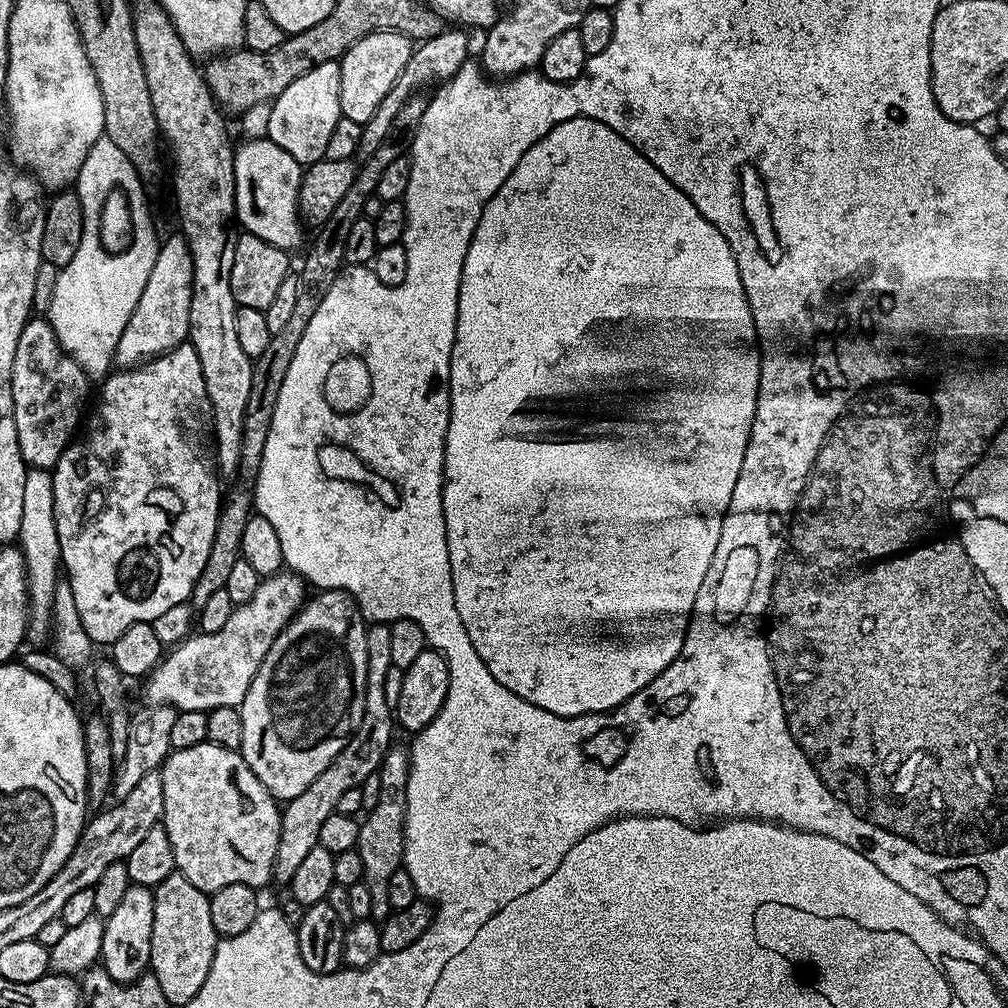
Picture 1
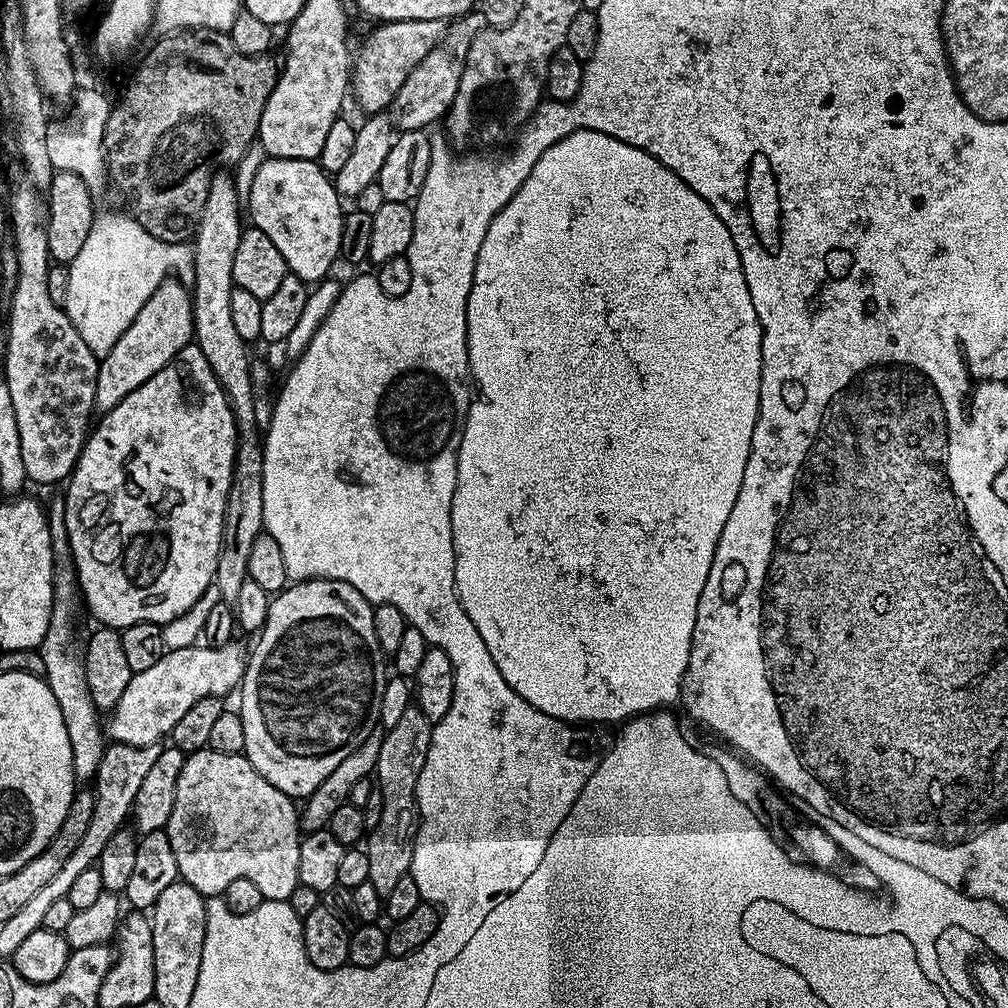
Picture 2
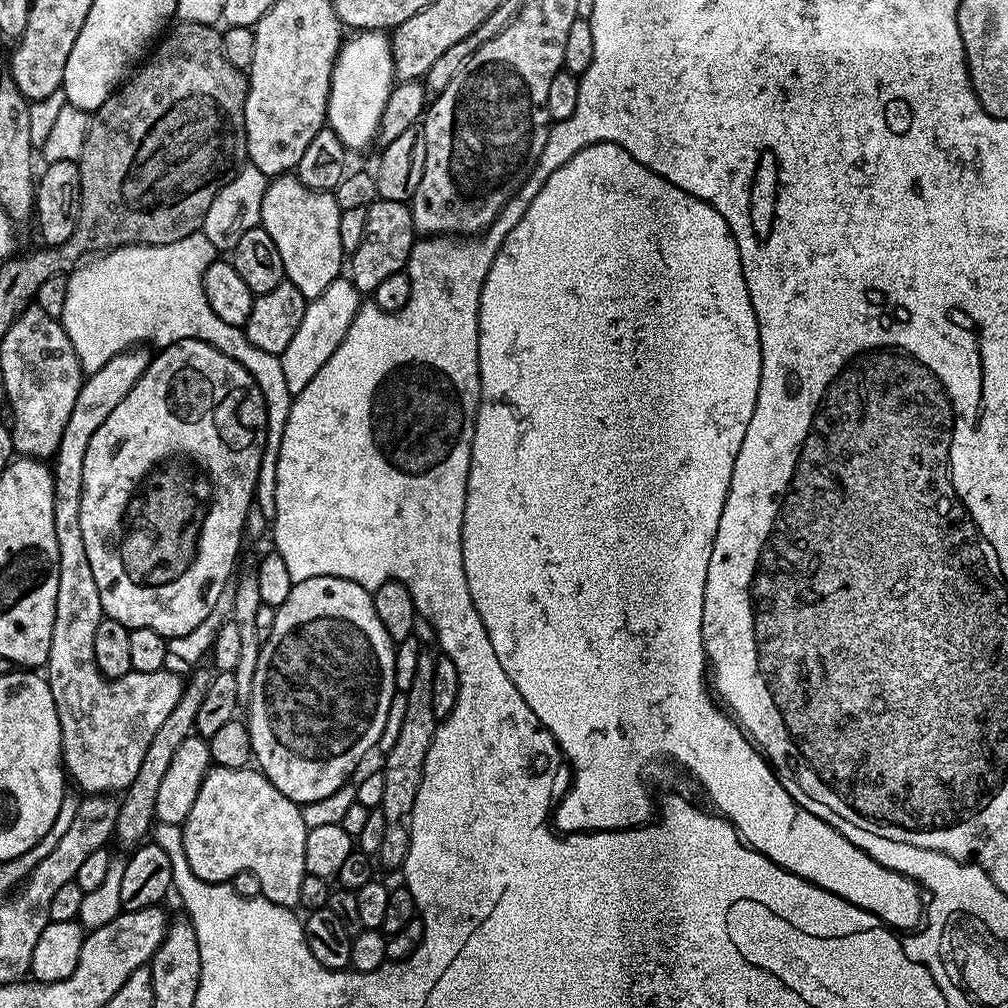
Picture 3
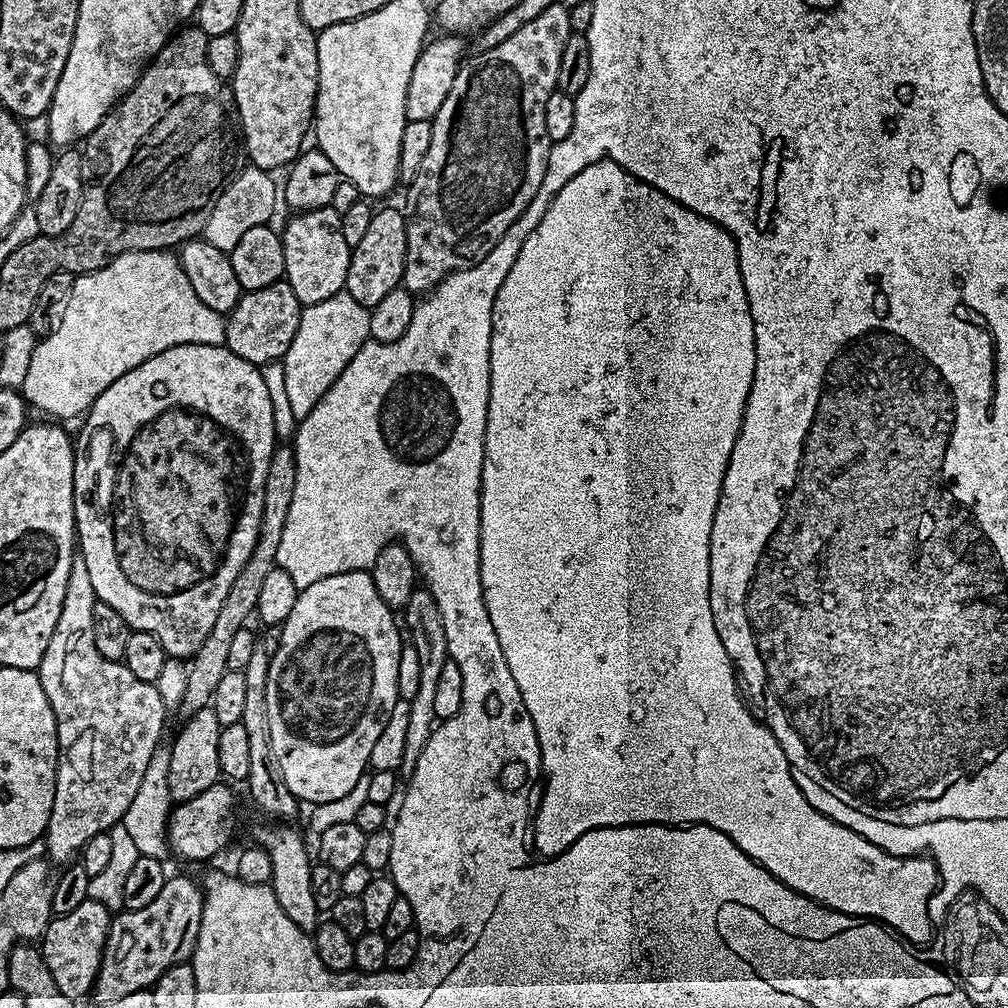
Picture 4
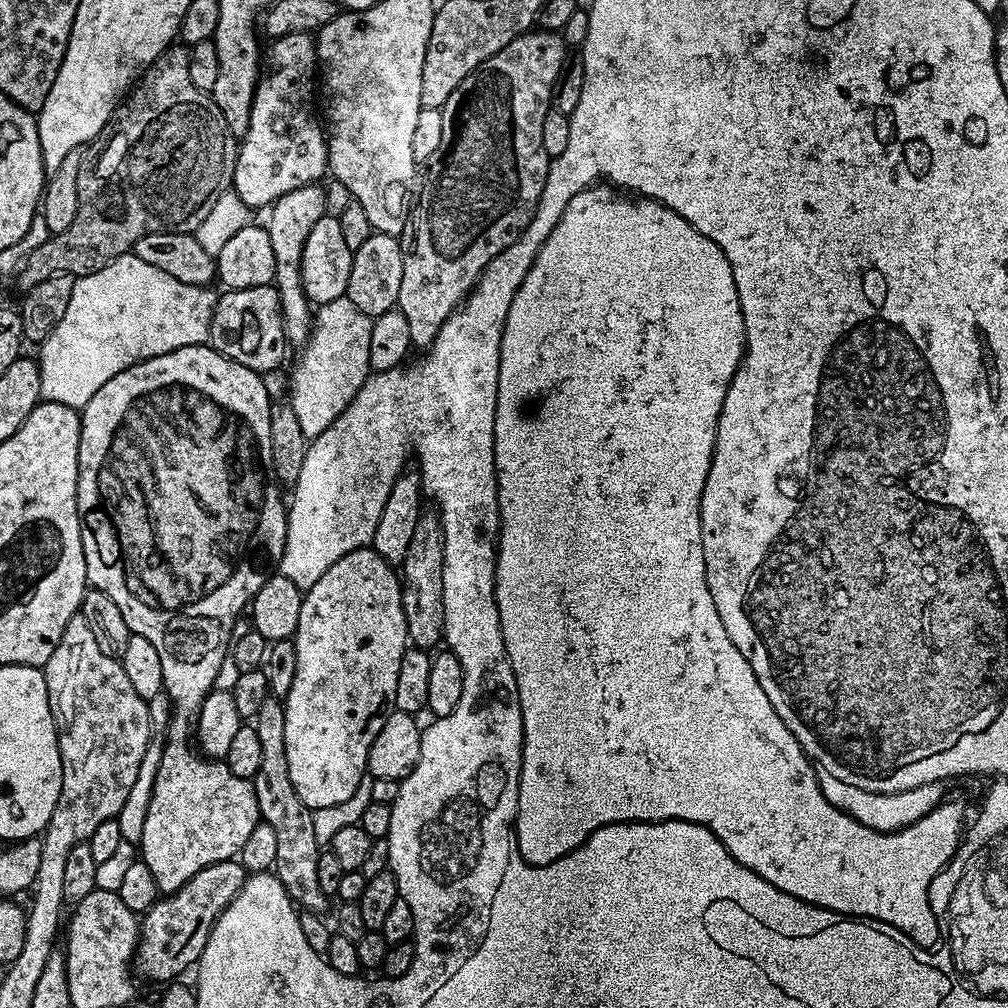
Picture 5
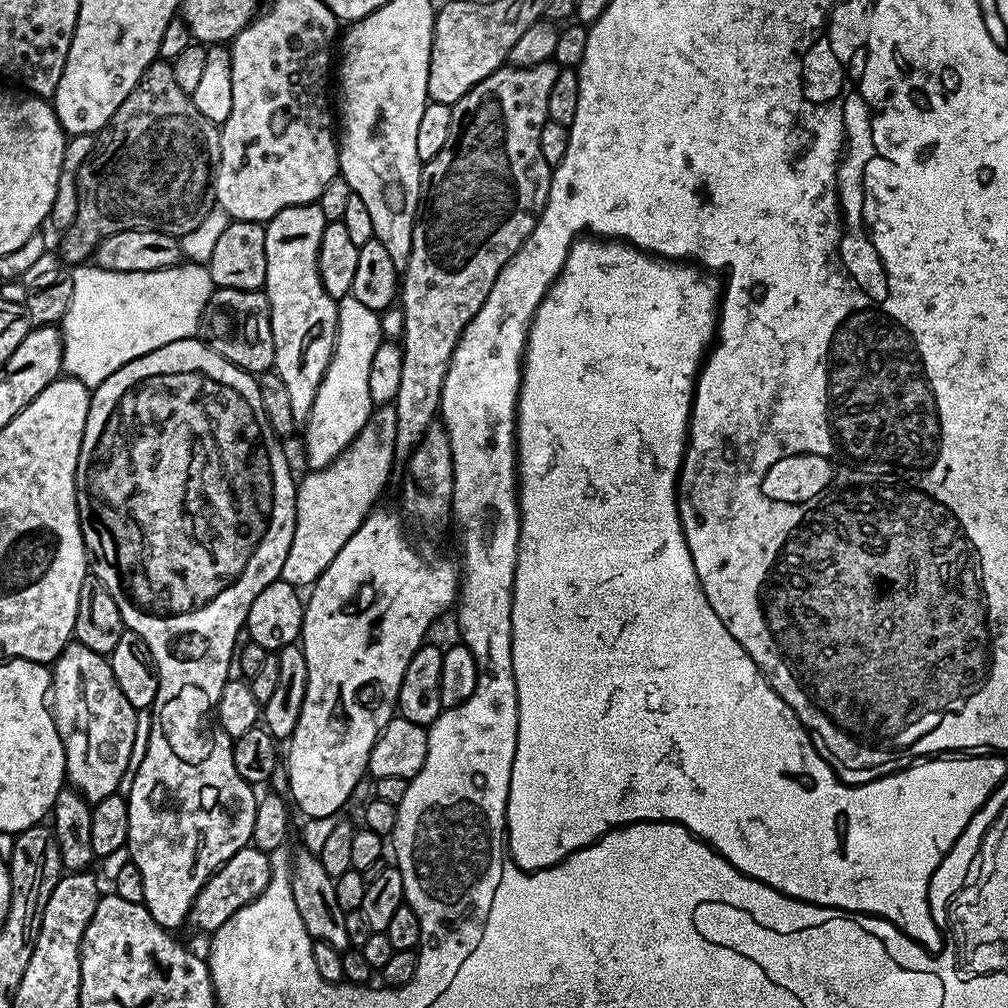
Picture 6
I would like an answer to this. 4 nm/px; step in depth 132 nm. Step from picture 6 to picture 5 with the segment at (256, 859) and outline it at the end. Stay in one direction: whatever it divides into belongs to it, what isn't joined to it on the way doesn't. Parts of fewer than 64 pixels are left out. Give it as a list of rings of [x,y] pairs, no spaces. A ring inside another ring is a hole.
[[[239,859],[214,862],[206,870],[198,870],[190,882],[177,892],[161,895],[156,905],[143,913],[140,920],[140,940],[136,943],[134,968],[148,980],[172,982],[188,967],[197,963],[216,925],[216,919],[230,906],[230,902],[242,890],[246,873]]]

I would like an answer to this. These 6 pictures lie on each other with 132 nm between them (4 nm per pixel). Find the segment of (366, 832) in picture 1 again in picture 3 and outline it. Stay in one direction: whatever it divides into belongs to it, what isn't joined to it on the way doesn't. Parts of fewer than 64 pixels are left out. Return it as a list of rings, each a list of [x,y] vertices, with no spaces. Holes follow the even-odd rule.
[[[428,650],[421,651],[418,658],[418,670],[414,670],[414,682],[410,682],[410,690],[404,693],[406,714],[402,718],[402,730],[398,734],[398,742],[394,742],[394,746],[383,757],[382,771],[386,783],[379,807],[386,816],[386,832],[383,835],[378,860],[381,865],[384,863],[388,868],[399,869],[408,853],[410,846],[408,828],[412,824],[414,802],[418,790],[422,786],[426,754],[430,750],[432,739],[438,727],[434,706],[432,706],[436,661],[437,657],[431,656]]]

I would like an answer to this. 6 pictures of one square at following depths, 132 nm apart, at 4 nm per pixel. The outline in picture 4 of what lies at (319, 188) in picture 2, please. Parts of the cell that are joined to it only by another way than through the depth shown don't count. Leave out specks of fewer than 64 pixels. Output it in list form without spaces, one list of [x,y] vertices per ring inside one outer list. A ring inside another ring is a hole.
[[[331,206],[296,212],[289,218],[288,225],[282,228],[282,239],[286,254],[283,279],[292,287],[301,305],[326,302],[326,298],[344,291],[352,249],[348,247],[346,238],[342,238],[340,213]]]

